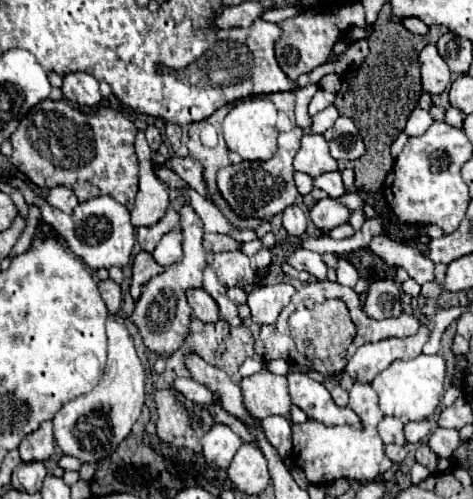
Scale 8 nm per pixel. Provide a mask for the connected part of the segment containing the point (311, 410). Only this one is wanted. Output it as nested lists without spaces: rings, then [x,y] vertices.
[[[290,373],[288,375],[288,389],[292,403],[298,405],[310,419],[316,419],[324,425],[342,425],[348,423],[354,427],[354,417],[358,417],[348,407],[334,405],[328,389],[306,377],[304,373]]]

